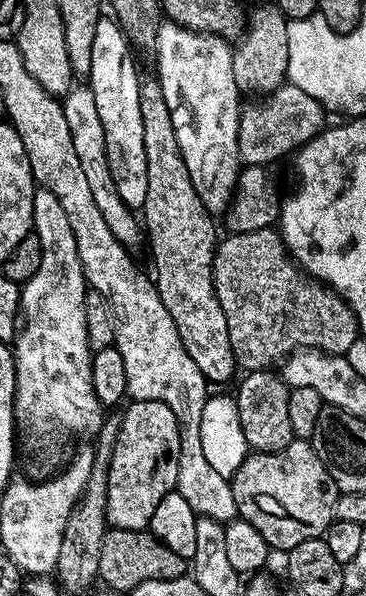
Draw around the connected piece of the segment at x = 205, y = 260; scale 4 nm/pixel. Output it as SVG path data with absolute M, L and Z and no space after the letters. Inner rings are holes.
M155 76L141 77L140 87L138 88L138 108L142 112L142 144L146 148L146 200L142 207L142 226L146 231L146 246L148 242L149 248L152 249L152 262L156 265L154 285L162 304L166 304L166 312L170 312L171 318L174 319L174 328L178 328L178 336L182 340L186 352L190 352L190 360L194 360L194 364L198 364L198 372L202 372L202 376L209 383L228 382L232 378L232 373L237 373L238 367L234 352L230 348L230 332L226 328L226 312L222 312L222 304L218 304L218 296L214 292L212 261L216 255L218 233L216 234L216 226L212 223L213 215L202 204L202 200L194 188L194 180L190 180L190 168L186 168L186 160L182 160L182 148L178 148L178 136L174 132L174 120L170 120L170 108L166 108L166 96L162 96L159 78Z

